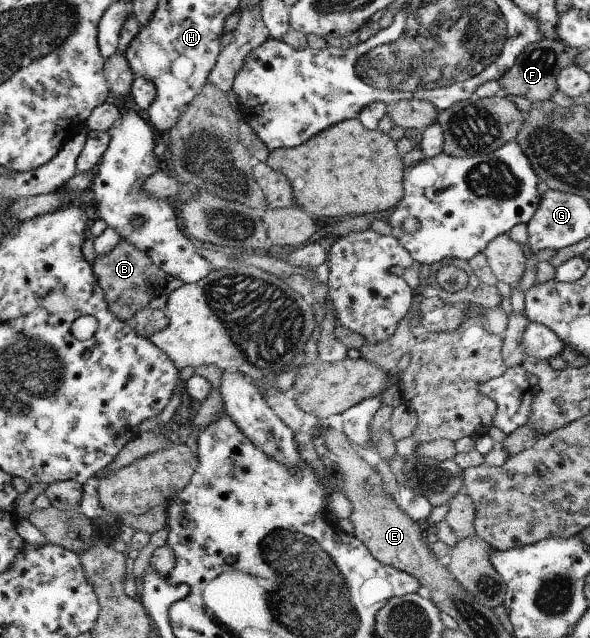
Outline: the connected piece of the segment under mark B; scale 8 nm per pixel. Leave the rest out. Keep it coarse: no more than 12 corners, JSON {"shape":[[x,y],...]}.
{"shape":[[120,239],[90,266],[122,322],[184,285]]}

